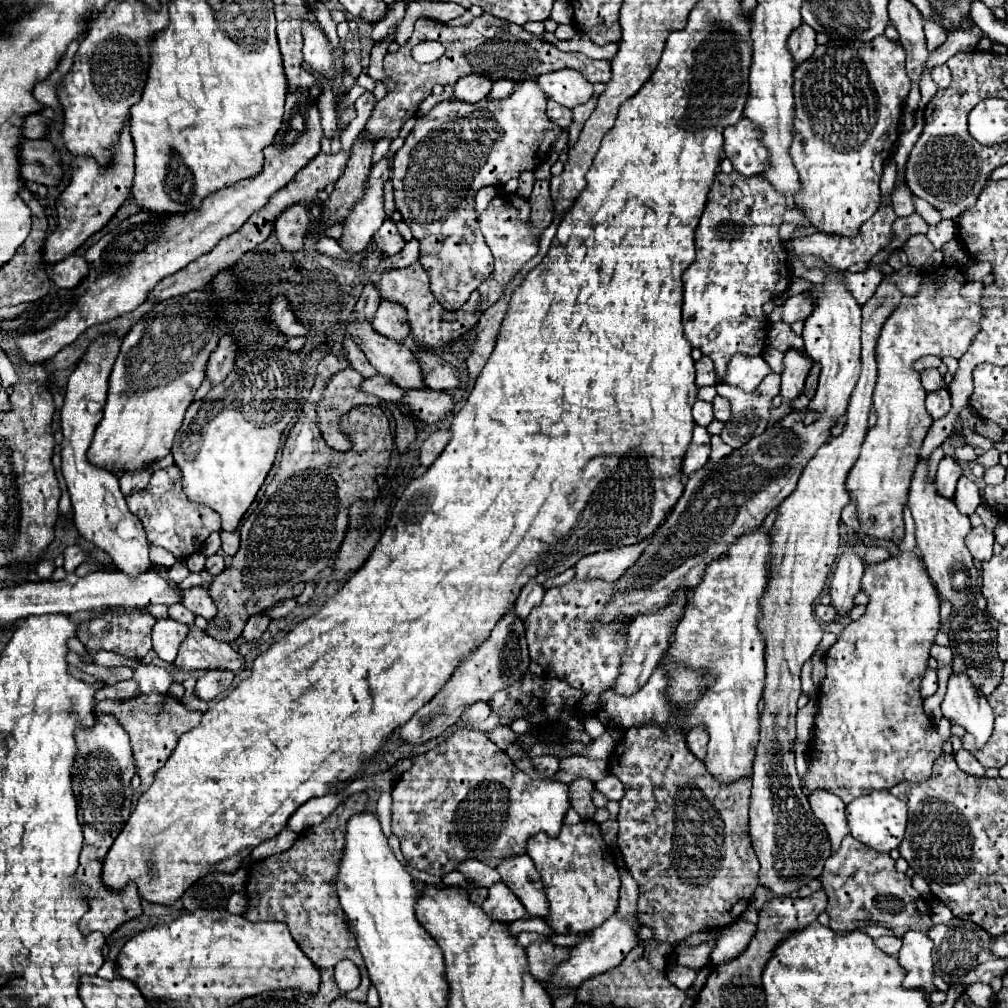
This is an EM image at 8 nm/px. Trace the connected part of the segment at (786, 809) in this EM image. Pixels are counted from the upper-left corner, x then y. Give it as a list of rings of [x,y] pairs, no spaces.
[[[885,277],[875,294],[863,304],[861,376],[849,398],[847,422],[843,426],[843,432],[839,436],[831,436],[809,460],[797,488],[781,502],[777,520],[771,528],[773,552],[777,552],[777,560],[773,560],[773,580],[769,580],[769,592],[765,592],[765,600],[761,600],[761,632],[765,632],[767,642],[767,678],[763,690],[765,708],[759,716],[761,738],[755,748],[751,774],[753,792],[749,808],[749,832],[753,840],[753,850],[761,862],[759,882],[777,896],[797,892],[809,880],[817,878],[823,870],[823,862],[831,856],[831,844],[825,826],[813,816],[813,810],[809,808],[807,796],[803,794],[801,780],[795,770],[793,742],[797,700],[801,696],[799,672],[821,642],[823,630],[813,614],[813,602],[821,594],[831,564],[839,554],[841,510],[851,500],[845,482],[867,432],[867,416],[871,410],[871,396],[877,380],[875,344],[881,332],[881,324],[889,318],[889,312],[893,312],[901,296],[903,292]]]

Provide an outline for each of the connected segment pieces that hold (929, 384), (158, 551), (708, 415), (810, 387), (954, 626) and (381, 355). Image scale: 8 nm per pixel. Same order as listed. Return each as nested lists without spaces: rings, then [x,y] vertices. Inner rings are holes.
[[[929,368],[920,373],[923,388],[927,392],[937,392],[939,388],[943,388],[944,377],[939,373],[937,368]]]
[[[152,544],[149,547],[149,557],[152,563],[163,564],[165,568],[171,568],[177,562],[169,551]]]
[[[699,400],[693,404],[693,418],[697,424],[701,426],[709,426],[711,420],[713,420],[713,406],[711,402],[705,402],[705,400]]]
[[[813,362],[813,368],[807,376],[807,382],[805,382],[805,396],[811,400],[815,396],[815,390],[817,390],[817,378],[819,378],[819,364]]]
[[[963,608],[961,612],[953,614],[949,622],[949,640],[953,650],[953,672],[967,674],[973,686],[987,698],[1003,678],[1003,660],[997,656],[997,620],[993,620],[987,612],[979,608]]]
[[[351,318],[347,330],[355,338],[359,348],[365,352],[369,364],[389,382],[397,384],[403,390],[409,390],[409,388],[423,390],[425,388],[419,362],[409,348],[393,340],[385,340],[377,336],[369,320]]]

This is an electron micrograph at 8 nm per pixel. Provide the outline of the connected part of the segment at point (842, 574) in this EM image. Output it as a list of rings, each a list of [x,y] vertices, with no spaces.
[[[845,544],[843,554],[835,562],[835,572],[831,578],[831,600],[839,612],[841,620],[853,608],[853,596],[859,592],[863,576],[863,562],[855,552],[855,544]]]

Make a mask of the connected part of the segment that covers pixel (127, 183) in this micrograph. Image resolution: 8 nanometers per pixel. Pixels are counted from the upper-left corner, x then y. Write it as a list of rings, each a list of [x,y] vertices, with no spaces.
[[[125,122],[119,140],[111,146],[111,162],[107,166],[101,166],[93,156],[75,156],[75,160],[71,162],[71,182],[59,194],[55,204],[59,214],[59,226],[45,242],[45,262],[55,264],[57,260],[63,260],[65,256],[73,254],[75,248],[79,248],[91,234],[101,230],[111,220],[117,208],[131,194],[133,156],[135,144],[129,132],[129,122]]]

